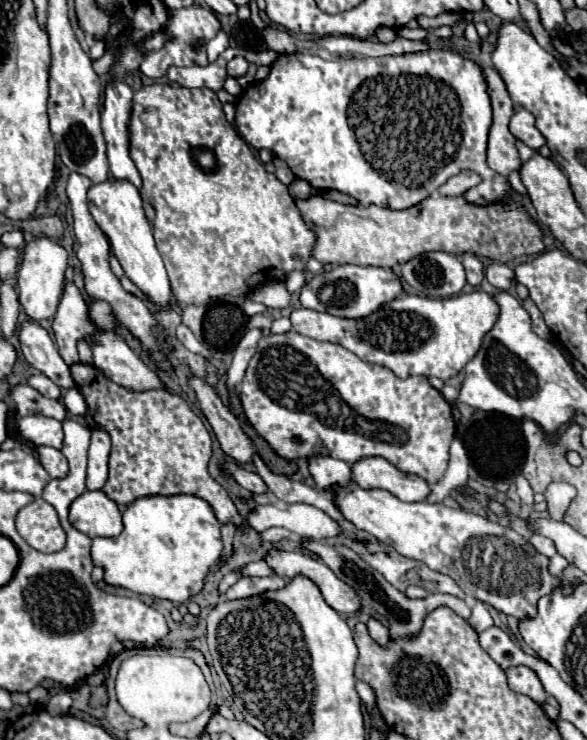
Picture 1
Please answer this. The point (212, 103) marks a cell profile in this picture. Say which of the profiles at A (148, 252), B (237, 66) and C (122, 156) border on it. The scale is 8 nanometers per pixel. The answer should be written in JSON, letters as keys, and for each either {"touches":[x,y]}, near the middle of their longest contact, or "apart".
{"A":{"touches":[162,259]},"B":"apart","C":{"touches":[129,142]}}

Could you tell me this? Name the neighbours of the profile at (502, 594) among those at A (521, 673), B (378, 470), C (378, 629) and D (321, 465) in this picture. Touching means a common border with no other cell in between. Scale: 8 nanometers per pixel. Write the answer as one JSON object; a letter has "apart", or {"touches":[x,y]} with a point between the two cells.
{"A":"apart","B":{"touches":[388,491]},"C":"apart","D":{"touches":[345,486]}}

